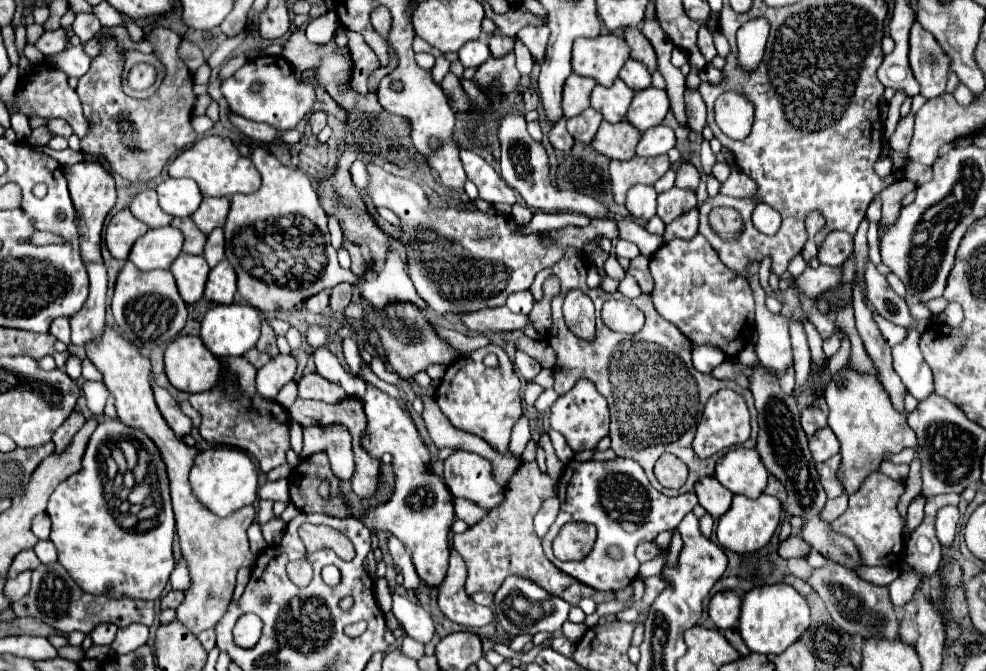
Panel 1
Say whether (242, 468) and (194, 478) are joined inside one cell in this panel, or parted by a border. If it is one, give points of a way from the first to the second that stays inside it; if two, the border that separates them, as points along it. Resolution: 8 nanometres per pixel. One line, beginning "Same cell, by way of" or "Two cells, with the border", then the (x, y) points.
Same cell, by way of (241, 471)

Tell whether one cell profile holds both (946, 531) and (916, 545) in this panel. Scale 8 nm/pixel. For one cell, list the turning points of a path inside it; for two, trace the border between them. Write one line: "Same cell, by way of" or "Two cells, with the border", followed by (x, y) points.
Two cells, with the border (943, 547), (941, 546), (939, 539), (937, 538), (935, 524), (937, 512), (942, 507), (945, 506), (961, 505)

